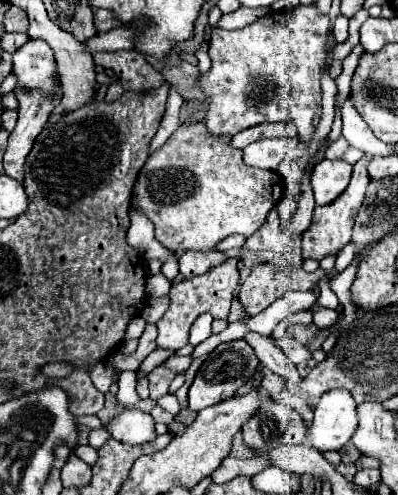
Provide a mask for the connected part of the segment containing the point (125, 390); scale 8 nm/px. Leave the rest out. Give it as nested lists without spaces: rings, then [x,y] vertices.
[[[127,376],[127,378],[119,378],[119,392],[117,392],[117,400],[119,404],[127,406],[127,404],[135,404],[139,400],[137,392],[135,392],[135,378]]]

